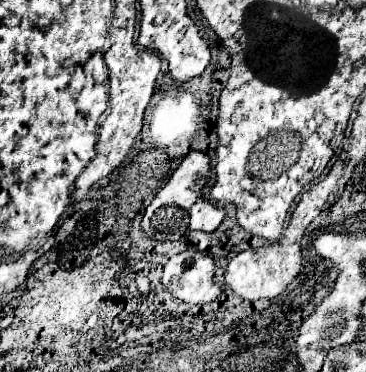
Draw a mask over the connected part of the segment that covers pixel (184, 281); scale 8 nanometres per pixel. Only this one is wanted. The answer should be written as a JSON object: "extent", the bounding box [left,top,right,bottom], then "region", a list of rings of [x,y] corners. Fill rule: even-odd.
{"extent":[163,250,221,304],"region":[[[185,250],[173,256],[163,268],[163,286],[175,298],[191,304],[207,304],[221,296],[221,286],[213,282],[215,262],[209,252]]]}

